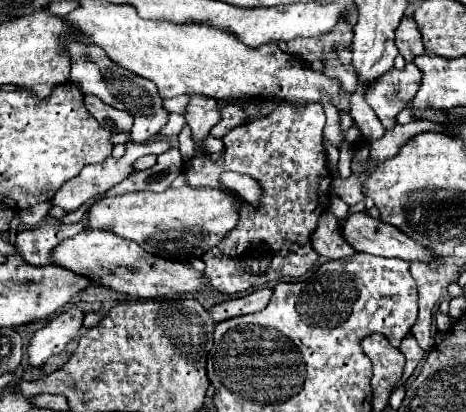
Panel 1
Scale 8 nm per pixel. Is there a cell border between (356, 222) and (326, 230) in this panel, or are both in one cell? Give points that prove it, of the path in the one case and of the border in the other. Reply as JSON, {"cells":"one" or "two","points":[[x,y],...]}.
{"cells":"two","points":[[340,226],[343,239],[356,252]]}

